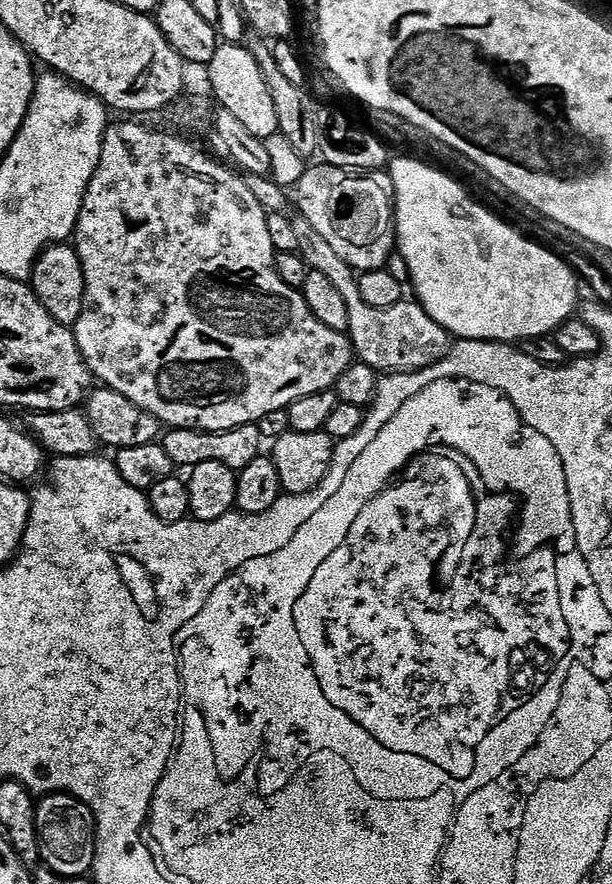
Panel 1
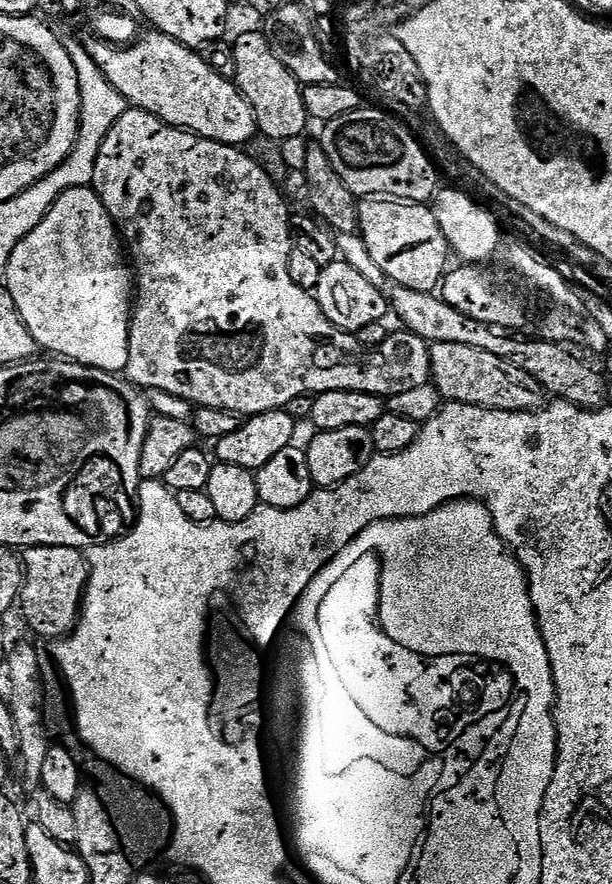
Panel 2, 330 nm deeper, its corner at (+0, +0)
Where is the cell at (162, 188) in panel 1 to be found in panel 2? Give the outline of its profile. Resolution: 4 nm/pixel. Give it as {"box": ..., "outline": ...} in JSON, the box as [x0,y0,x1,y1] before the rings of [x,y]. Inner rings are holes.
{"box":[98,107,432,418],"outline":[[[129,107],[108,131],[108,137],[100,151],[98,191],[108,212],[112,213],[112,219],[116,221],[121,237],[126,241],[126,248],[134,265],[134,307],[130,326],[127,379],[141,390],[166,390],[166,394],[174,394],[178,398],[188,400],[193,406],[220,408],[244,418],[263,412],[284,410],[289,407],[291,400],[296,400],[299,396],[311,397],[313,394],[330,390],[354,390],[387,398],[394,394],[403,394],[406,390],[414,390],[414,386],[426,386],[430,383],[432,350],[427,340],[415,336],[413,332],[400,330],[397,336],[396,333],[389,335],[382,350],[369,350],[353,333],[343,332],[341,328],[331,324],[320,309],[315,295],[302,290],[296,285],[294,278],[290,278],[288,259],[294,247],[293,217],[288,216],[288,204],[279,192],[281,189],[278,184],[267,176],[266,170],[255,158],[244,152],[247,151],[230,144],[207,140],[194,132],[183,132],[181,128],[170,126],[141,108]]]}

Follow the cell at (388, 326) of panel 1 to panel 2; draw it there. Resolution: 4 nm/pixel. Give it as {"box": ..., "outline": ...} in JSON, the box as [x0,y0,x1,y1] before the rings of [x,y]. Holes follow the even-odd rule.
{"box":[431,344,546,412],"outline":[[[433,344],[431,350],[431,383],[445,401],[503,412],[531,412],[545,403],[546,393],[541,384],[518,366],[506,362],[506,358],[498,358],[498,354],[486,354],[486,350],[461,344]]]}

